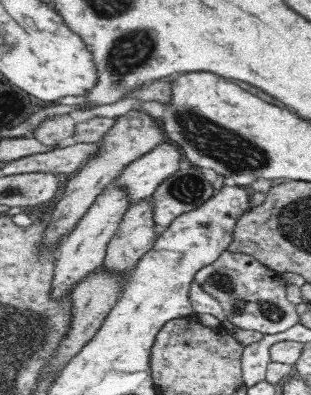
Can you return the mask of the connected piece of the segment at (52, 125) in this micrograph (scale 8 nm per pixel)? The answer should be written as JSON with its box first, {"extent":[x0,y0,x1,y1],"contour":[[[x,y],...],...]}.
{"extent":[32,114,74,146],"contour":[[[68,114],[48,116],[32,130],[33,136],[46,146],[67,144],[74,134],[74,120]]]}

